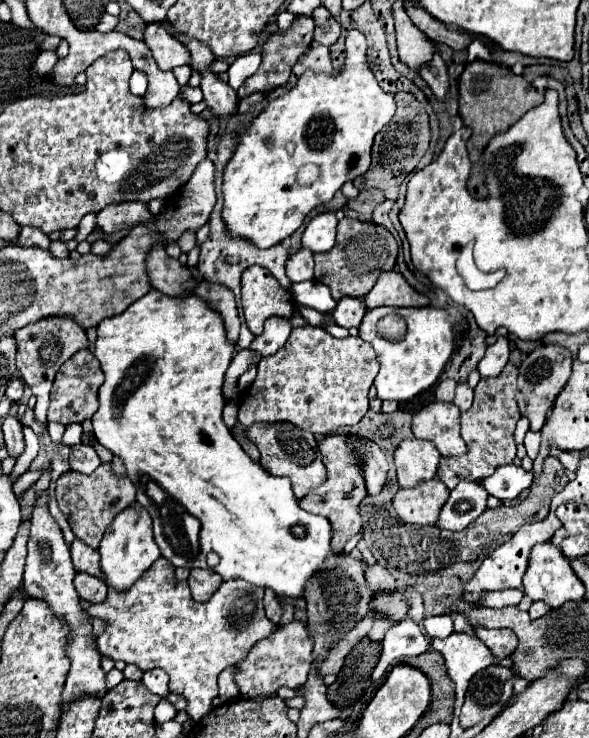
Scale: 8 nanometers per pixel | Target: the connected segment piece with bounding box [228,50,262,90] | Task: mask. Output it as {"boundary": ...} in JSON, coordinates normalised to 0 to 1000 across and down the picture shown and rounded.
{"boundary":[[[428,68],[428,70],[411,73],[411,76],[401,79],[401,81],[390,87],[390,92],[387,92],[387,114],[390,114],[397,122],[404,122],[404,119],[411,117],[411,111],[438,95],[441,87],[445,87],[445,70]]]}

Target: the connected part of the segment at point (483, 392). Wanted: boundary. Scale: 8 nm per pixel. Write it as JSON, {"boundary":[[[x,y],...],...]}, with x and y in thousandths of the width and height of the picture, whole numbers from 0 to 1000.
{"boundary":[[[866,491],[856,496],[856,501],[839,509],[839,512],[818,512],[812,523],[805,526],[805,547],[798,556],[781,561],[781,577],[784,577],[784,596],[795,604],[795,612],[774,621],[757,621],[747,623],[744,631],[744,648],[767,664],[781,650],[818,650],[846,631],[869,629],[876,618],[876,602],[869,596],[873,577],[883,566],[879,550],[876,550],[876,512],[879,512],[879,499],[869,496]]]}

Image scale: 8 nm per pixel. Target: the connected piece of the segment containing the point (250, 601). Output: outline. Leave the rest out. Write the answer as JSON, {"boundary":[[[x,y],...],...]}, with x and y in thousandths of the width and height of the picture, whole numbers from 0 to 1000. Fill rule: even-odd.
{"boundary":[[[268,756],[217,802],[183,799],[180,813],[170,818],[156,818],[146,829],[156,837],[170,837],[180,843],[177,856],[166,862],[166,881],[173,883],[173,889],[190,892],[194,897],[211,894],[214,900],[234,900],[241,908],[282,908],[289,916],[289,938],[312,943],[319,951],[319,970],[340,976],[360,962],[360,949],[370,943],[370,913],[380,905],[414,894],[414,889],[421,889],[424,878],[438,867],[455,864],[472,851],[462,840],[452,837],[445,808],[448,797],[435,797],[414,786],[387,786],[360,805],[353,816],[333,816],[323,808],[319,791],[295,786],[295,767],[282,756]]]}

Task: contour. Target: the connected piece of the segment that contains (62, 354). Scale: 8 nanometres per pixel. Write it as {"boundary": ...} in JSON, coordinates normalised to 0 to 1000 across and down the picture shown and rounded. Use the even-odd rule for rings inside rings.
{"boundary":[[[81,428],[75,434],[65,434],[61,439],[48,439],[48,444],[34,444],[34,450],[24,450],[24,458],[31,466],[27,491],[31,491],[34,509],[44,518],[44,523],[54,528],[54,534],[61,537],[61,550],[58,550],[61,569],[68,575],[78,575],[78,556],[81,556],[88,515],[95,504],[102,501],[102,496],[122,480],[129,480],[139,472],[149,472],[153,463],[146,458],[146,447],[136,444],[136,439],[122,434],[122,428]]]}

